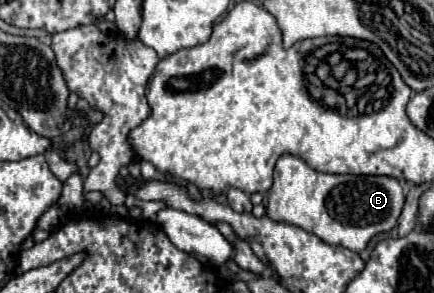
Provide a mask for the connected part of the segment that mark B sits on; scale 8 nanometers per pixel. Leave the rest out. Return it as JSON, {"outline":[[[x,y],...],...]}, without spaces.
{"outline":[[[291,153],[279,157],[273,177],[267,199],[269,219],[301,227],[327,245],[347,247],[355,253],[363,251],[377,233],[393,229],[405,203],[401,183],[393,177],[329,175],[311,169],[301,157]]]}

